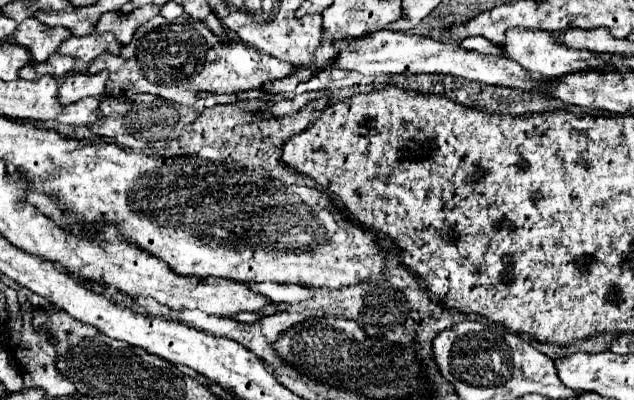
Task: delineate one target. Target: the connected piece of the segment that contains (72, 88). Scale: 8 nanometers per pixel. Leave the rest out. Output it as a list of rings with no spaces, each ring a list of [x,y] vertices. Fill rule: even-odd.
[[[75,72],[65,78],[65,82],[59,88],[59,100],[61,104],[73,104],[77,100],[83,100],[85,96],[99,96],[105,92],[105,80],[107,72]]]

